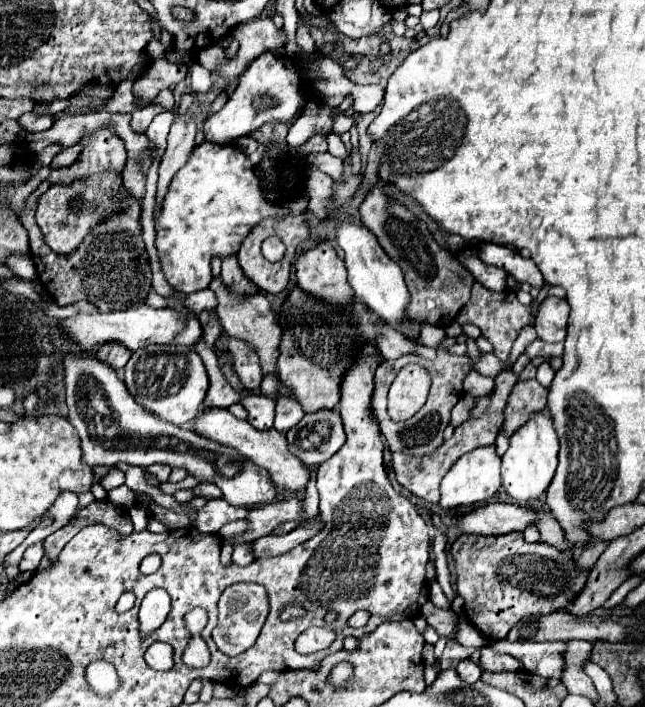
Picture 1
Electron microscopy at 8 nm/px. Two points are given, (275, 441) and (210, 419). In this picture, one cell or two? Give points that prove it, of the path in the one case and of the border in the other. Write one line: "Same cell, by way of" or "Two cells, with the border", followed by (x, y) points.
Same cell, by way of (241, 430)

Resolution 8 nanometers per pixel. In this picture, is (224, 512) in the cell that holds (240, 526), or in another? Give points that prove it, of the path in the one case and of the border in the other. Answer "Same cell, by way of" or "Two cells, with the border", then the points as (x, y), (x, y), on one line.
Two cells, with the border (218, 534), (221, 528), (223, 528), (223, 526), (225, 526), (226, 524), (229, 524), (230, 522), (235, 522), (237, 520), (247, 519)

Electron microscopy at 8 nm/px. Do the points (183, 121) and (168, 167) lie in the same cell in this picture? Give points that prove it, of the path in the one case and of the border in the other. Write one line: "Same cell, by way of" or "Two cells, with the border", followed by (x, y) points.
Same cell, by way of (167, 162)

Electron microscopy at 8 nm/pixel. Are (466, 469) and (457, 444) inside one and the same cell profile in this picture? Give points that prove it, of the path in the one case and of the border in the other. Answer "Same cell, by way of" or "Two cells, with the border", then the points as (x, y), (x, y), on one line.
Two cells, with the border (438, 504), (440, 500), (440, 483), (447, 475), (447, 472), (470, 451), (495, 445)

